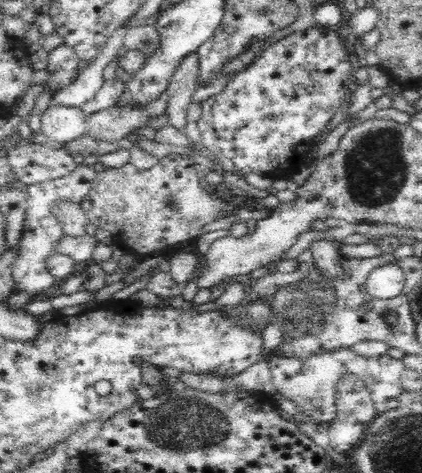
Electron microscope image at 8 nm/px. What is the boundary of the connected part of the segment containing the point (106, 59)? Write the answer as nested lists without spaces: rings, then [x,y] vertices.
[[[129,18],[111,34],[106,44],[101,47],[99,55],[88,62],[87,67],[71,83],[52,96],[49,106],[80,107],[94,98],[106,80],[105,67],[113,61],[118,50],[124,45],[124,37],[128,30],[127,23]]]

